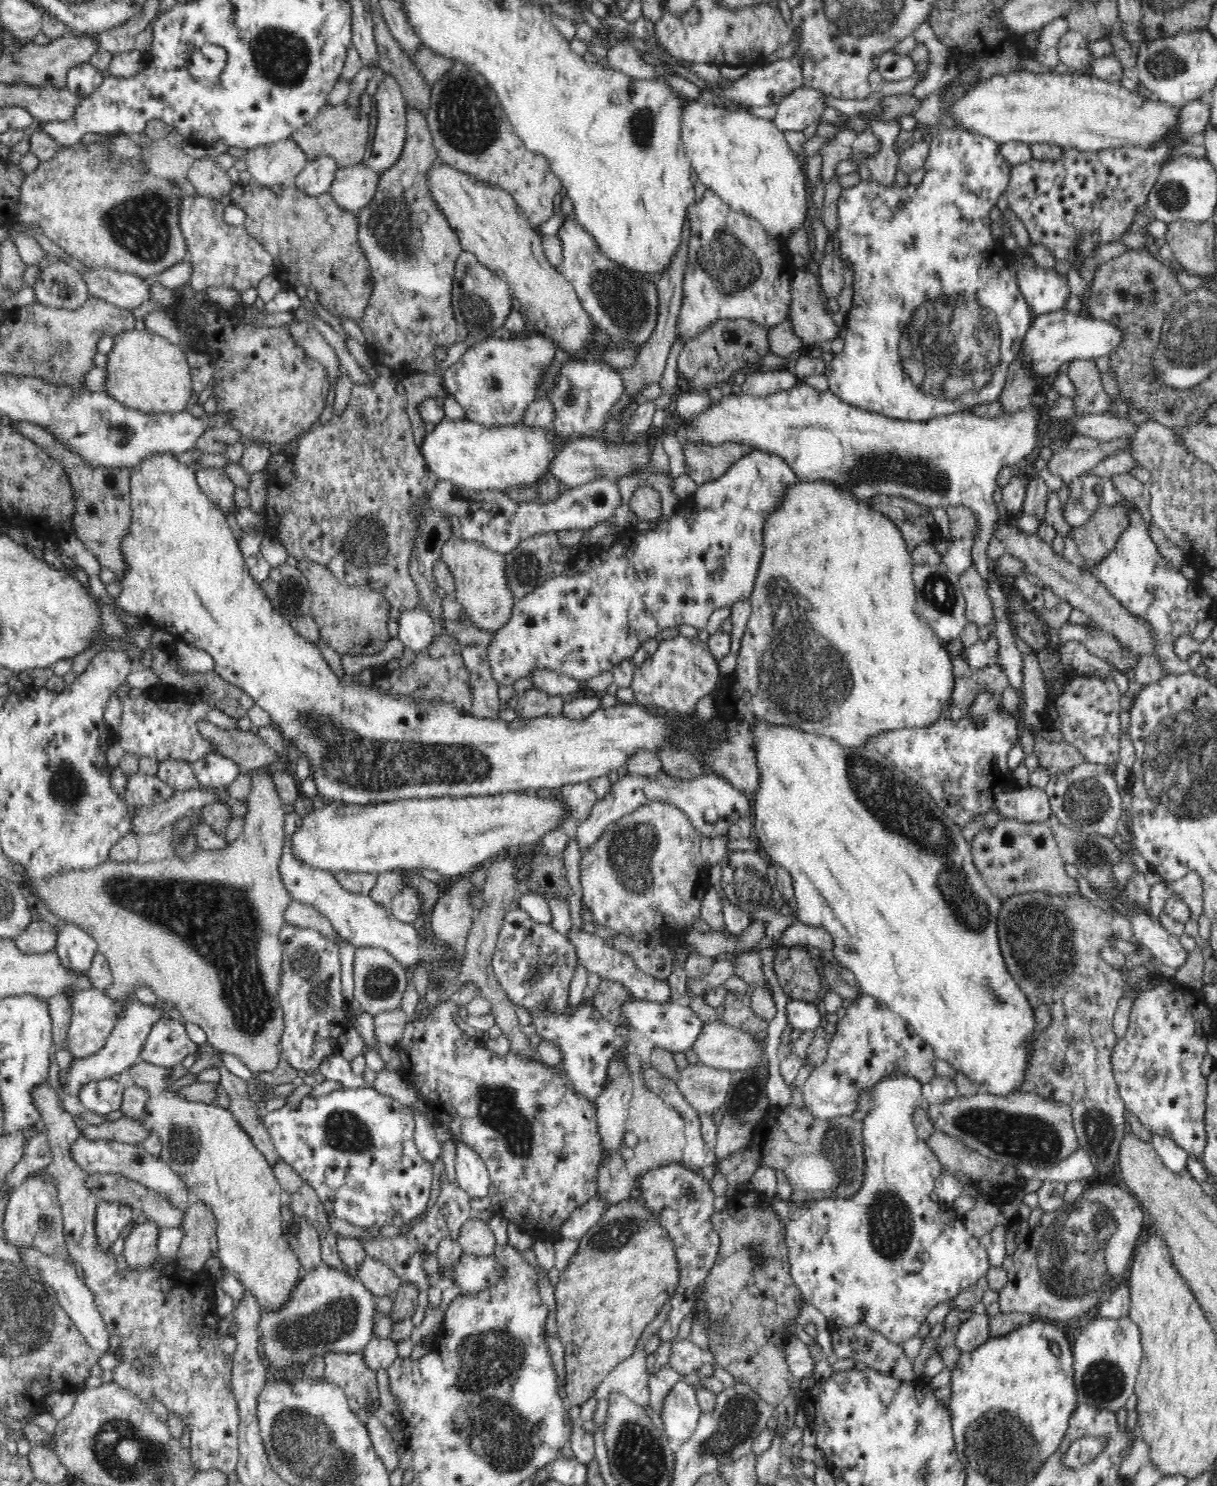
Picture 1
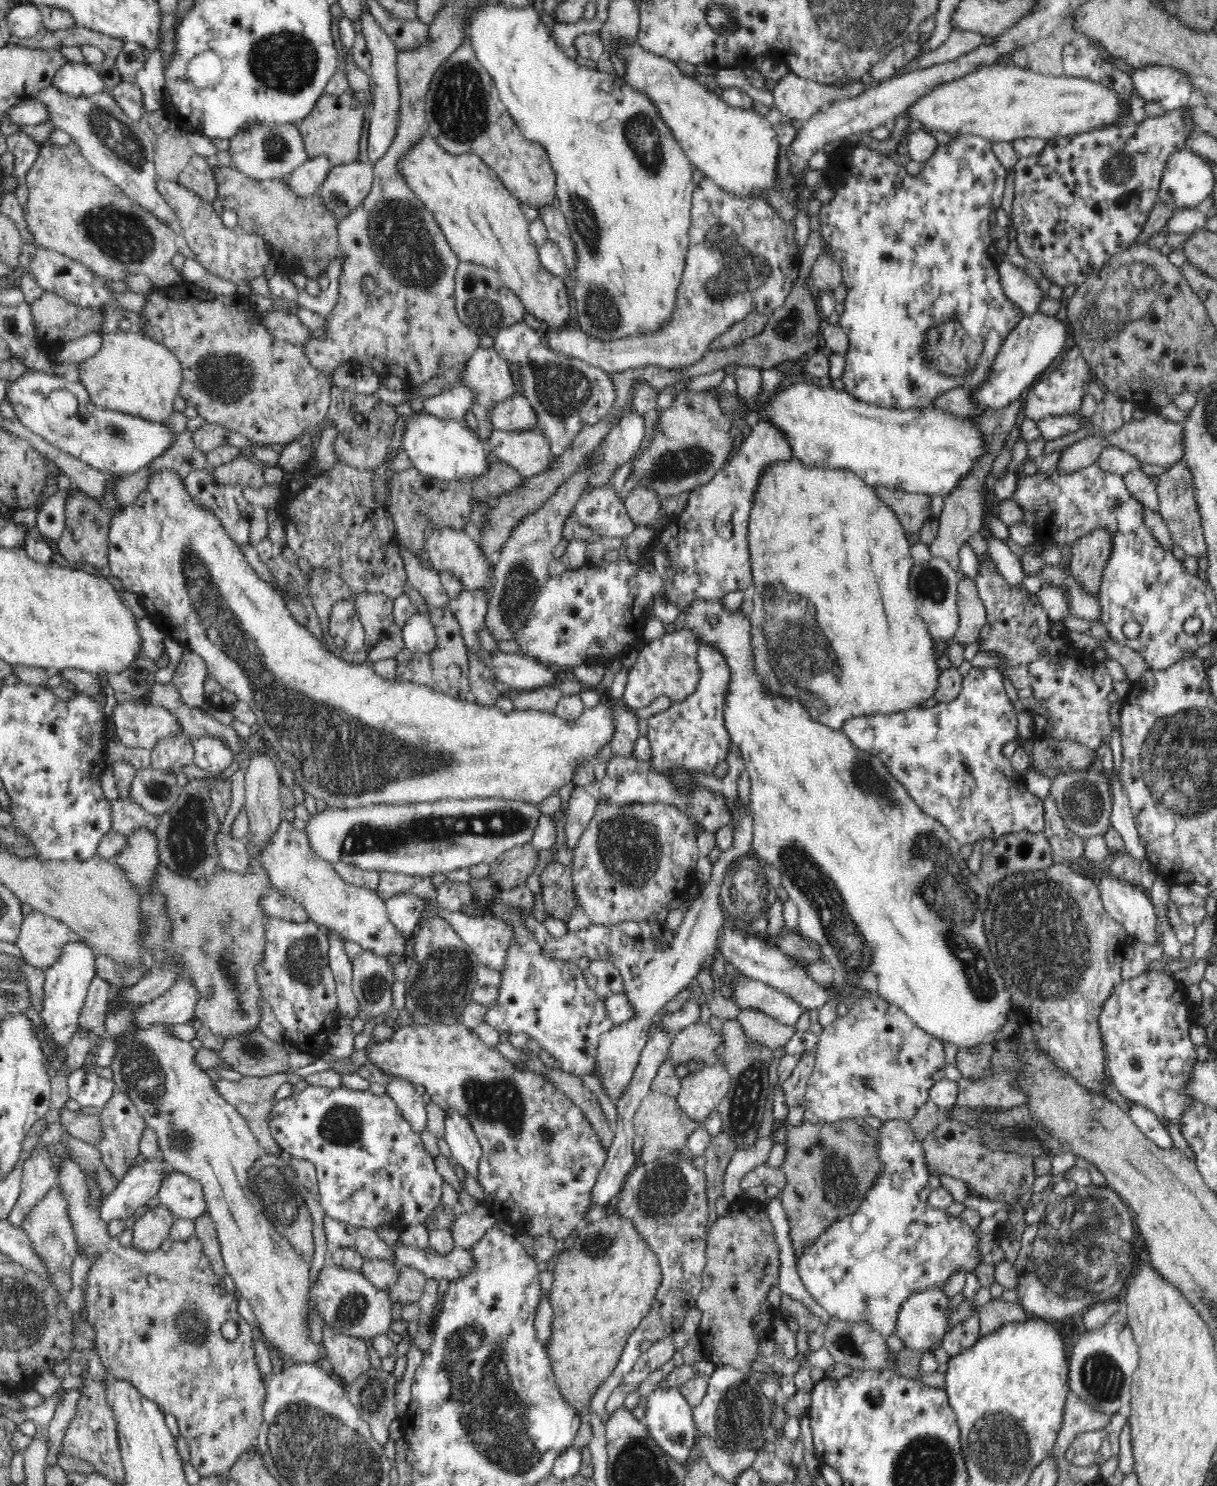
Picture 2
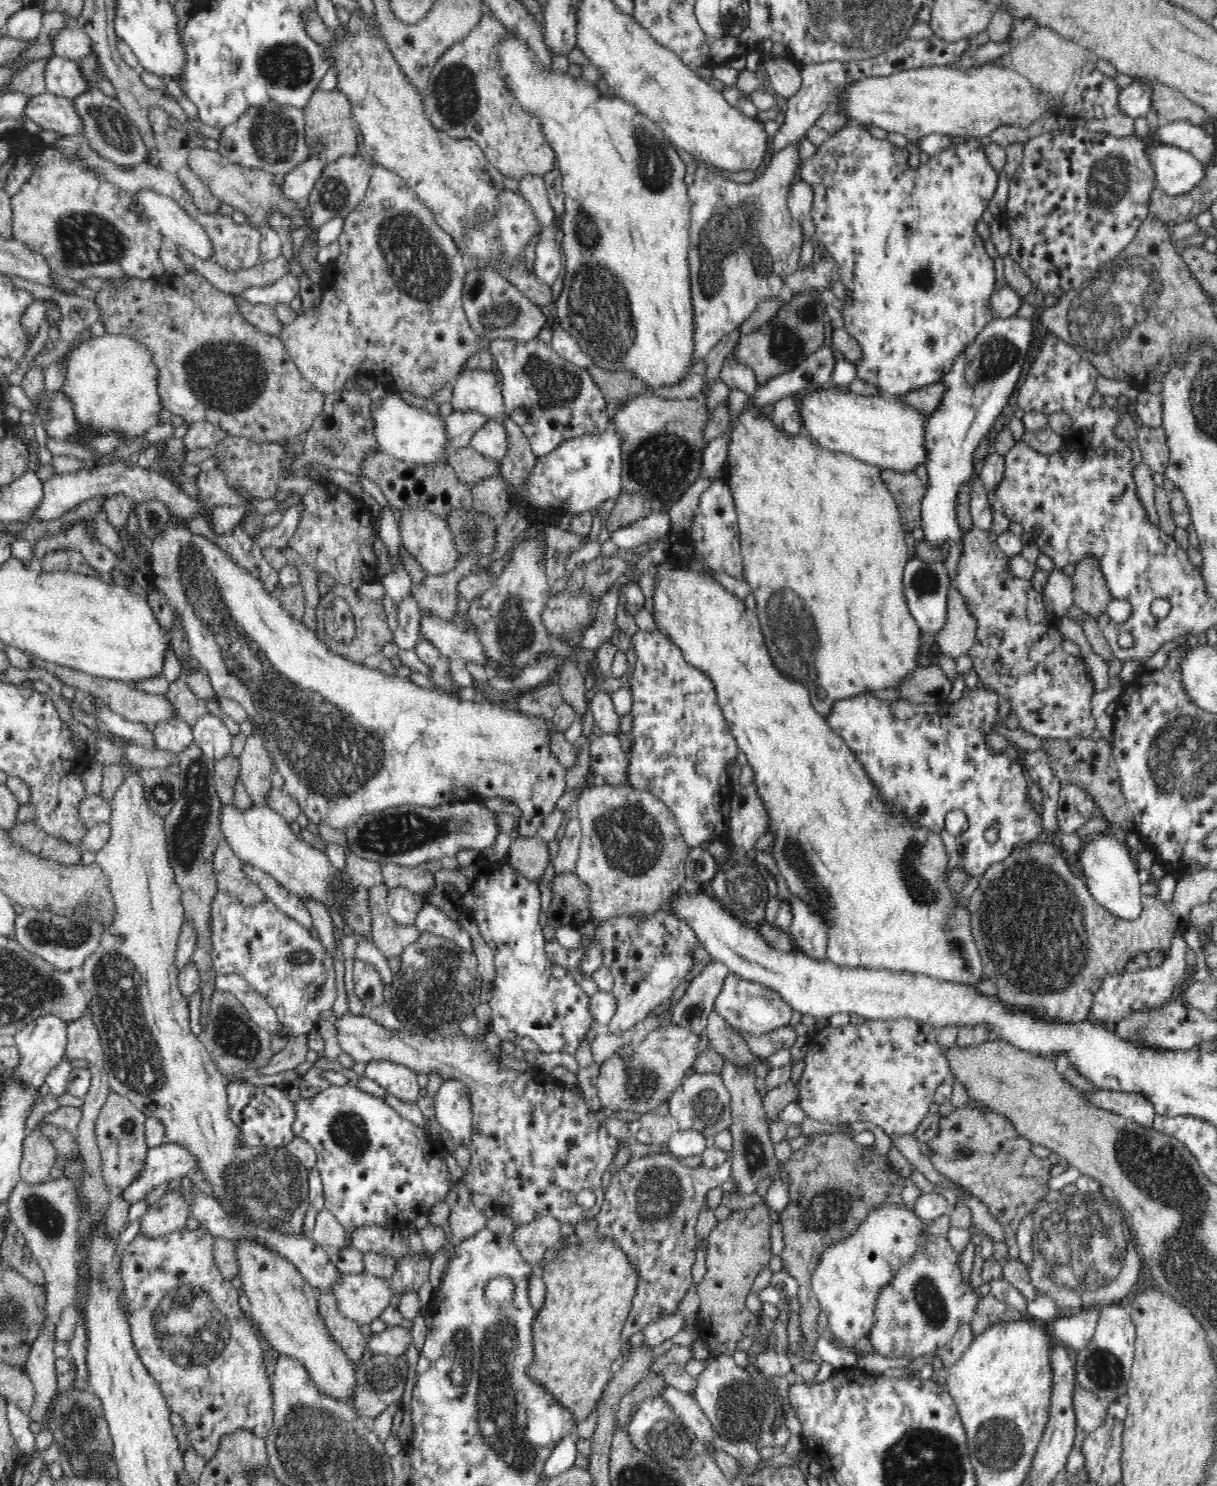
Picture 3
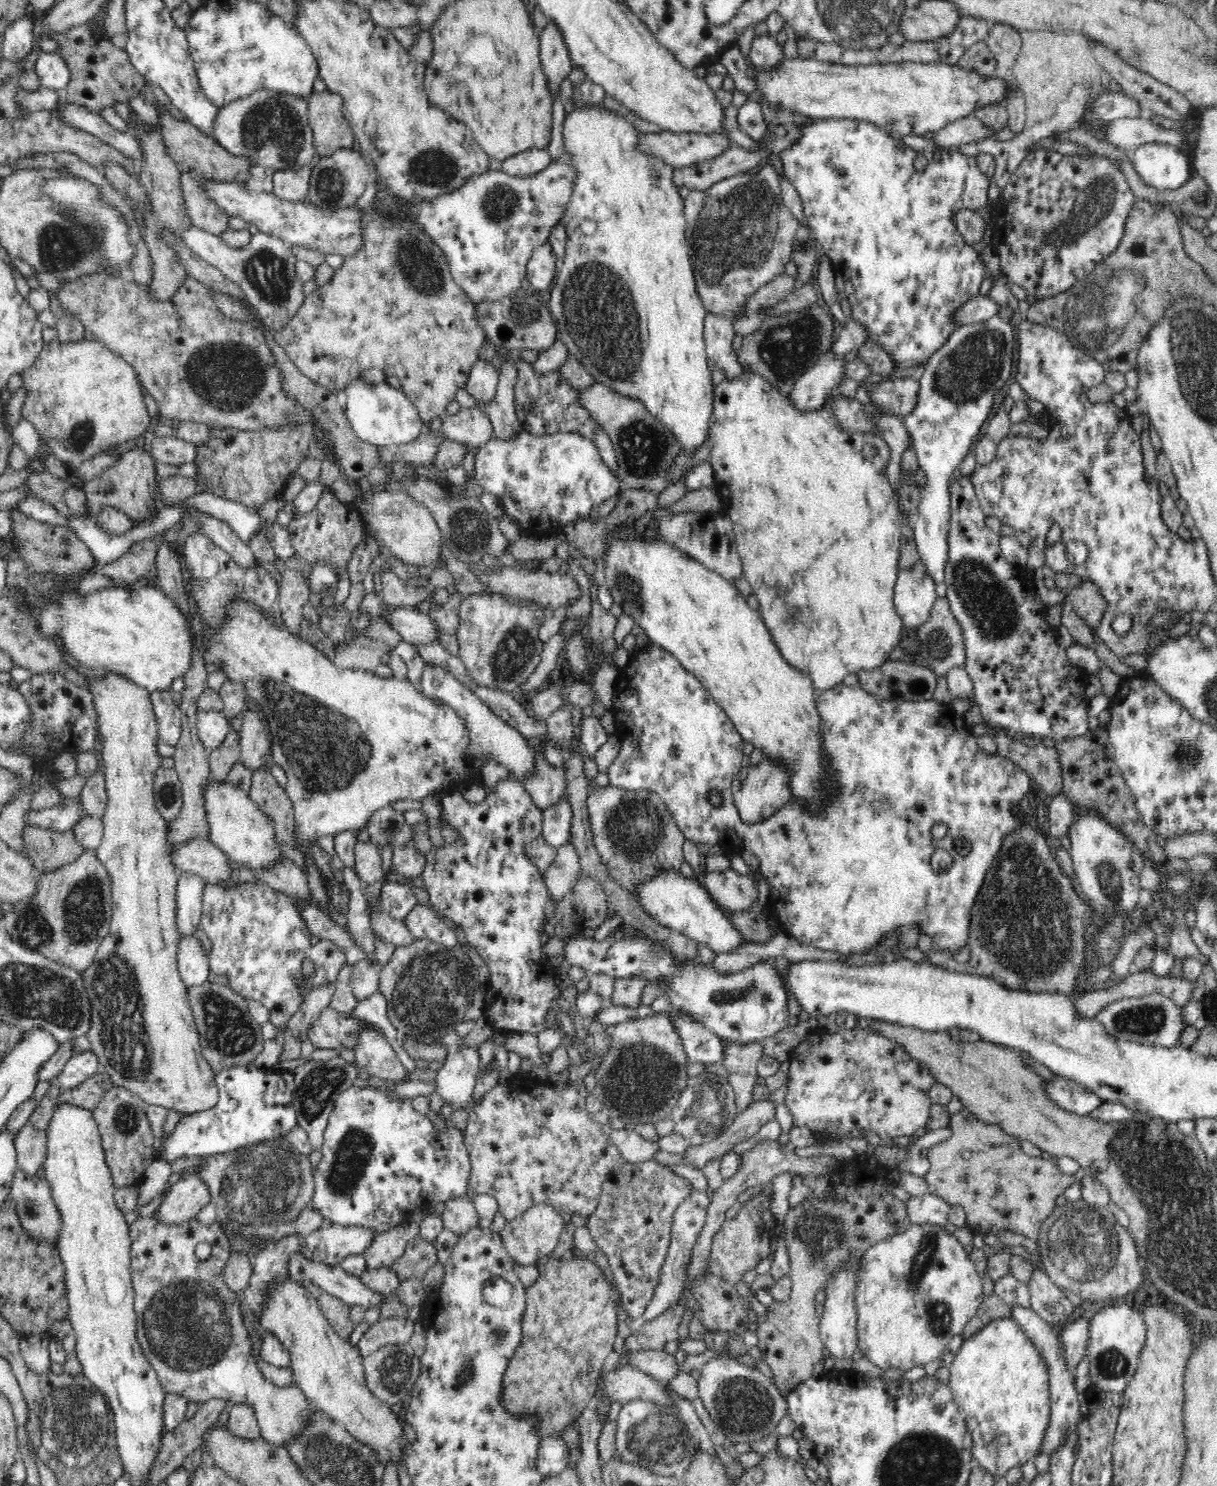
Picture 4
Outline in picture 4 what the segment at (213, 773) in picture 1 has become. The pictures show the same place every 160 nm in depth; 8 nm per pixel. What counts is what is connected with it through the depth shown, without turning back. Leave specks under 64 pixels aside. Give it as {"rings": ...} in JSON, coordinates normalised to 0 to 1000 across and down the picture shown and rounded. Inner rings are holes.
{"rings":[[[163,478],[162,494],[167,501],[173,505],[184,500],[191,493],[185,481],[181,478]]]}

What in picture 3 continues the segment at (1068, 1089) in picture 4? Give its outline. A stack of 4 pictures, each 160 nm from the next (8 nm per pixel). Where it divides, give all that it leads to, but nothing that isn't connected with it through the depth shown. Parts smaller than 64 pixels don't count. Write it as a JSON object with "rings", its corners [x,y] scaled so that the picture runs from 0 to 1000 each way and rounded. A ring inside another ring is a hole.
{"rings":[[[899,733],[898,736],[891,735],[891,738],[907,747],[924,751],[942,758],[947,758],[948,751],[950,751],[947,742],[937,739],[937,737]]]}

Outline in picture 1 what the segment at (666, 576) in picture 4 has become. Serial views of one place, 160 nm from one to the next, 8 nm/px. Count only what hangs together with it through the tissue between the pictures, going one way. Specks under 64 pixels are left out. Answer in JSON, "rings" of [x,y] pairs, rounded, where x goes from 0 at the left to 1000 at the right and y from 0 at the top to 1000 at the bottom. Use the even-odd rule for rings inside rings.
{"rings":[[[620,485],[615,490],[616,493],[619,493],[619,505],[621,505],[621,515],[624,517],[624,528],[623,528],[622,533],[620,534],[620,549],[621,552],[619,552],[620,559],[621,559],[621,563],[624,565],[624,573],[633,580],[638,583],[643,583],[649,587],[651,590],[651,596],[652,598],[652,603],[654,607],[656,607],[656,618],[659,619],[659,621],[667,624],[677,624],[677,626],[684,630],[684,635],[684,640],[685,645],[688,649],[693,649],[698,651],[703,656],[705,664],[709,668],[720,671],[725,674],[728,677],[734,679],[736,682],[739,682],[741,685],[744,685],[751,692],[753,696],[761,700],[766,705],[768,706],[768,712],[771,713],[777,713],[781,715],[782,719],[786,721],[790,721],[793,723],[800,729],[804,729],[806,734],[810,736],[813,736],[817,738],[828,738],[832,736],[835,736],[835,732],[838,732],[838,728],[841,727],[841,719],[845,719],[845,708],[846,708],[846,704],[848,704],[848,700],[853,697],[851,696],[851,688],[850,688],[850,679],[845,674],[845,671],[836,665],[836,662],[833,660],[827,648],[822,640],[821,632],[819,630],[819,616],[823,611],[823,605],[815,602],[815,600],[811,597],[811,595],[807,592],[802,582],[800,581],[798,567],[792,565],[792,563],[789,561],[789,555],[782,553],[782,551],[779,548],[776,548],[776,544],[772,544],[767,540],[767,538],[760,533],[756,528],[751,524],[746,524],[736,515],[733,514],[725,507],[721,506],[717,502],[712,502],[708,503],[694,503],[692,501],[687,500],[687,499],[680,497],[674,496],[669,493],[662,493],[661,491],[654,491],[654,489],[649,488],[631,488],[629,485]]]}

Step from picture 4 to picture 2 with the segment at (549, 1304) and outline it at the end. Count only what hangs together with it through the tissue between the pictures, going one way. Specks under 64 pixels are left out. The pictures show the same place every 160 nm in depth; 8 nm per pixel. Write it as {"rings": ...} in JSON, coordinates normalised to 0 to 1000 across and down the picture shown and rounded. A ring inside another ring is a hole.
{"rings":[[[500,816],[498,820],[477,826],[472,838],[459,845],[454,855],[455,863],[451,876],[454,887],[449,906],[450,915],[454,917],[454,927],[463,942],[481,954],[484,952],[490,935],[505,923],[516,899],[536,880],[536,873],[543,865],[542,850],[518,821]]]}

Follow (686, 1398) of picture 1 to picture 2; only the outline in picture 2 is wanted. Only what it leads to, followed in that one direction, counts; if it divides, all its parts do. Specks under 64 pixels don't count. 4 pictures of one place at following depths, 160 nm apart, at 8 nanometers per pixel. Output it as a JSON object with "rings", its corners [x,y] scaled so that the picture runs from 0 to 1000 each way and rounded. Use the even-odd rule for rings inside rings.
{"rings":[[[544,932],[531,941],[529,945],[532,948],[528,954],[530,956],[530,962],[541,974],[544,974],[546,978],[555,983],[562,985],[566,982],[572,968],[571,959],[569,957],[569,947],[560,939],[558,932]]]}

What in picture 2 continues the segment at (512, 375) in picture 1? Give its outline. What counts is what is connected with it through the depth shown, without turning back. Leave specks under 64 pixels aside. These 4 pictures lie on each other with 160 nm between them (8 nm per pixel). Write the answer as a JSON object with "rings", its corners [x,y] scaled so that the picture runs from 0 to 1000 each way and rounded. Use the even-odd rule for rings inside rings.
{"rings":[[[578,118],[575,122],[574,127],[569,129],[568,138],[568,151],[566,152],[566,162],[567,166],[565,170],[564,171],[564,178],[560,184],[558,195],[555,200],[555,210],[552,217],[551,218],[546,218],[546,220],[542,220],[541,223],[538,225],[532,225],[516,225],[515,227],[506,228],[502,229],[496,229],[495,228],[488,228],[473,221],[468,220],[460,221],[457,222],[452,222],[449,223],[448,231],[450,234],[453,234],[455,237],[461,239],[467,239],[470,241],[474,241],[481,244],[493,247],[499,251],[503,250],[513,250],[513,249],[518,249],[518,248],[529,247],[530,246],[536,246],[537,247],[544,247],[549,250],[560,250],[562,247],[568,246],[573,242],[578,241],[578,240],[583,237],[584,230],[592,226],[594,223],[597,223],[604,217],[606,217],[618,209],[624,209],[626,211],[630,211],[633,208],[642,207],[646,203],[646,199],[649,198],[651,192],[652,192],[652,188],[656,187],[657,180],[658,179],[658,170],[657,166],[654,165],[654,159],[652,159],[652,153],[644,151],[644,148],[636,143],[636,140],[633,137],[628,136],[628,133],[624,134],[624,132],[600,132],[595,127],[592,127],[592,125],[588,124],[583,120]],[[394,232],[382,244],[377,258],[386,259],[387,261],[390,262],[390,271],[388,273],[387,277],[390,279],[393,283],[391,290],[395,295],[401,296],[401,293],[407,289],[404,287],[404,285],[403,285],[403,276],[409,271],[426,265],[424,256],[422,256],[421,250],[419,250],[417,243],[411,240],[411,238],[406,234],[398,234]]]}

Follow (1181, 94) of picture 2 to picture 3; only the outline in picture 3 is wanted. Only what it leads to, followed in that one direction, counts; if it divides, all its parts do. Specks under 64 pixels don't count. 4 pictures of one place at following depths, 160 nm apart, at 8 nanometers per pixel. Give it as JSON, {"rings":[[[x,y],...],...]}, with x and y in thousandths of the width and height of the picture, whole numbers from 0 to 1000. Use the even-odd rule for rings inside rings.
{"rings":[[[933,52],[925,59],[920,61],[919,63],[918,71],[924,77],[933,80],[941,79],[947,71],[947,59],[942,56],[942,53]]]}

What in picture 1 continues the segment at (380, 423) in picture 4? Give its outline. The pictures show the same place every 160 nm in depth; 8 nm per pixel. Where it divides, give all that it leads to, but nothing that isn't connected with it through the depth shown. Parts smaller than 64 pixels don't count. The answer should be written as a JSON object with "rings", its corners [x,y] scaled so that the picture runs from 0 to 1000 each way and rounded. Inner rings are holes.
{"rings":[[[365,281],[358,285],[355,292],[348,294],[345,304],[351,316],[361,322],[384,329],[414,332],[416,328],[445,323],[450,319],[450,312],[458,307],[455,300],[460,296],[454,287],[435,287],[427,284],[401,288],[383,281]]]}

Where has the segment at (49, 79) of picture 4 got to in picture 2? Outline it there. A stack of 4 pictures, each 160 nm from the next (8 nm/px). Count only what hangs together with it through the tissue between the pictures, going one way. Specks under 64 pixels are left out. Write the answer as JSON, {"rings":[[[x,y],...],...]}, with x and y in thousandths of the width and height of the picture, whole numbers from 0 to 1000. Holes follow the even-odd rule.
{"rings":[[[72,42],[51,43],[44,51],[43,58],[51,63],[61,65],[72,65],[85,61],[82,50]]]}

